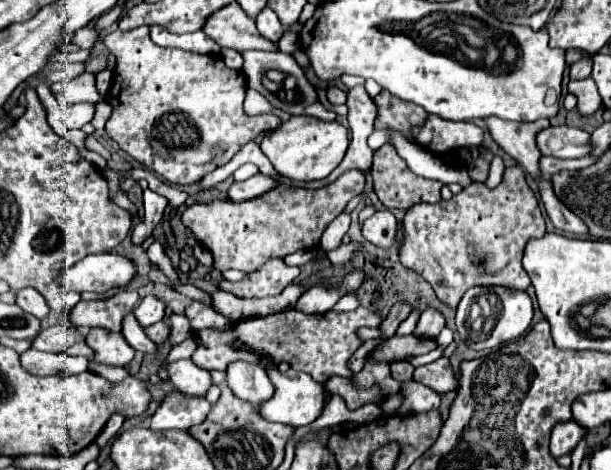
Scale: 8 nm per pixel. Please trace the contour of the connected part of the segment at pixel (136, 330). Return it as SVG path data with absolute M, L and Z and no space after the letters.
M128 312L128 314L124 316L124 320L122 320L122 336L126 338L126 342L128 342L134 350L138 350L138 352L142 352L142 354L152 354L152 356L158 354L158 352L156 352L156 344L144 334L142 326L140 326L138 320L132 316L132 312Z

